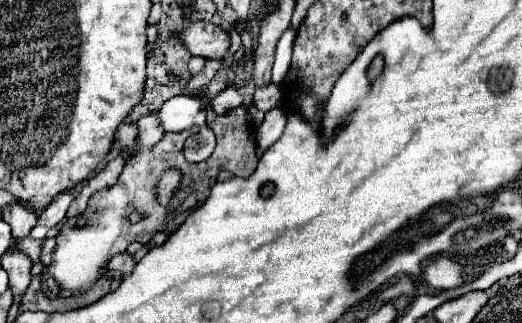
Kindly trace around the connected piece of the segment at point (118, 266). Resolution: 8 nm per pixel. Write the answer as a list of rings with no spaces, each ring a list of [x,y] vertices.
[[[128,252],[112,256],[112,260],[108,262],[108,270],[118,270],[118,272],[122,272],[124,276],[128,276],[128,274],[134,270],[134,266],[136,266],[136,260],[134,260],[134,256],[128,254]]]

